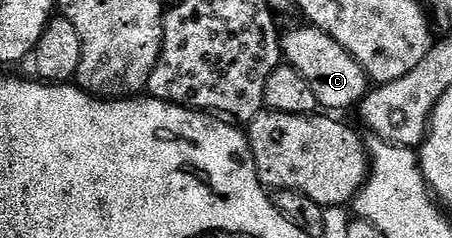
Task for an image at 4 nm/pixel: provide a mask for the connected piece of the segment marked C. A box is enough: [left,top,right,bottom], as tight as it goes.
[281,27,371,111]

